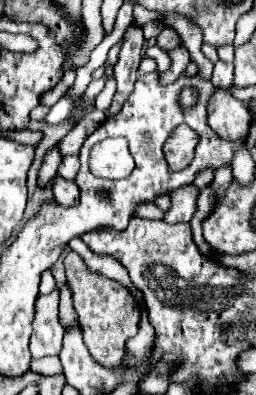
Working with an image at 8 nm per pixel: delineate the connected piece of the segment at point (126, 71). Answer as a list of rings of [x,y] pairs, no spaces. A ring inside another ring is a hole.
[[[130,24],[124,38],[122,38],[118,62],[114,66],[114,78],[118,82],[118,90],[116,90],[116,96],[114,96],[112,104],[110,104],[110,108],[104,112],[106,116],[114,116],[116,112],[120,112],[124,100],[132,94],[138,64],[142,60],[142,48],[144,48],[142,28],[136,26],[136,24]]]

